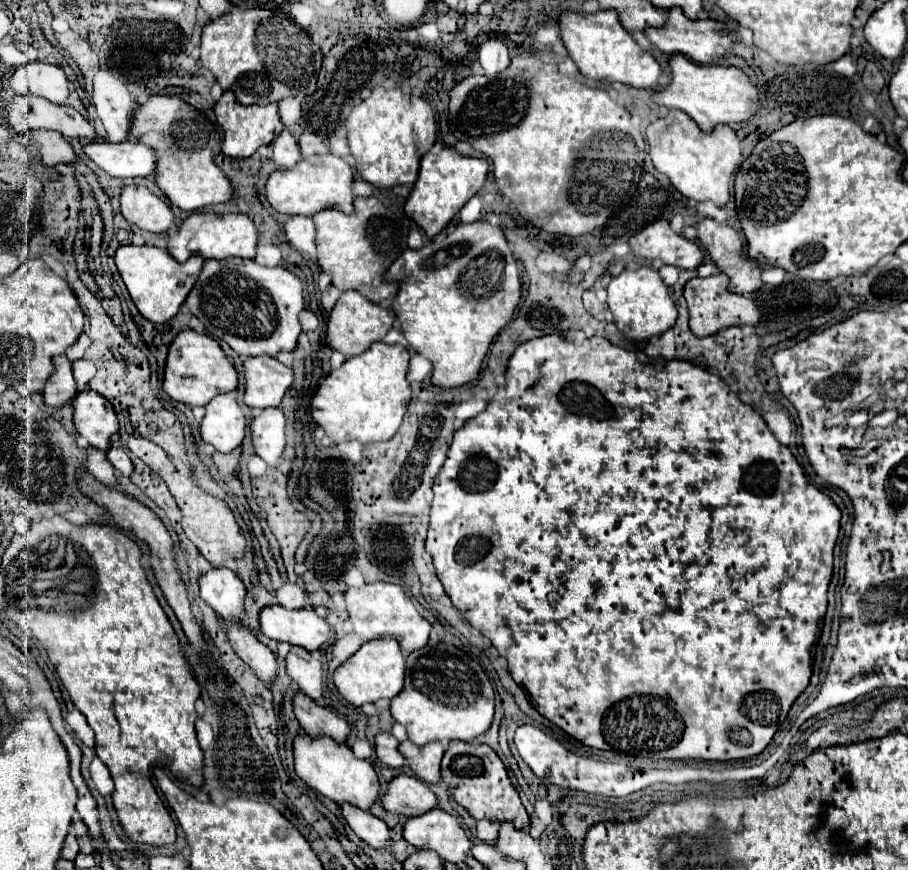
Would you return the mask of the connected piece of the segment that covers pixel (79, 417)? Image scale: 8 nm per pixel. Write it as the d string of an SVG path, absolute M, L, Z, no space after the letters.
M87 390L77 394L71 406L75 410L73 422L79 436L83 436L89 442L89 446L97 450L103 450L103 452L109 450L111 436L117 434L119 422L107 398Z

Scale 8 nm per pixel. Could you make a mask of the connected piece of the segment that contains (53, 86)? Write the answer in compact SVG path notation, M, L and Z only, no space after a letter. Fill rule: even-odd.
M29 62L25 66L29 90L37 96L49 98L55 104L65 104L69 90L67 90L67 76L59 66L47 62Z

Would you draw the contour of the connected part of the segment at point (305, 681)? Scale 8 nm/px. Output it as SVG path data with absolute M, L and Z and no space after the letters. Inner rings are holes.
M293 650L289 652L285 662L287 662L289 678L301 688L303 694L317 700L323 692L323 664L317 658L305 660L293 654Z

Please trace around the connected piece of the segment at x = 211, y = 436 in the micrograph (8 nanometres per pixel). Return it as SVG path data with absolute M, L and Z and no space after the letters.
M219 394L205 406L199 434L219 452L231 452L241 446L245 436L245 416L231 394Z

